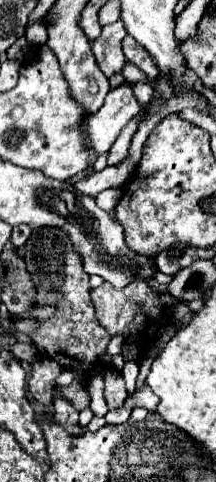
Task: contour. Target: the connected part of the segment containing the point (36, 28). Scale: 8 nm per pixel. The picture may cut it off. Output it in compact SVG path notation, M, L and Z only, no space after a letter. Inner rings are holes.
M40 20L27 26L25 37L29 44L45 44L48 40L47 29Z

